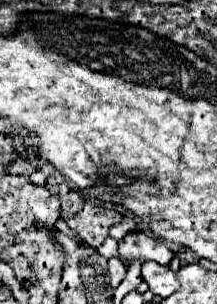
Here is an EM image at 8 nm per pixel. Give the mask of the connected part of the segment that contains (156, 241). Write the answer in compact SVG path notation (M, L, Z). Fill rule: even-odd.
M128 232L118 242L118 254L124 266L130 266L132 262L146 262L146 260L168 264L174 258L172 250L160 238L154 238L144 232Z

